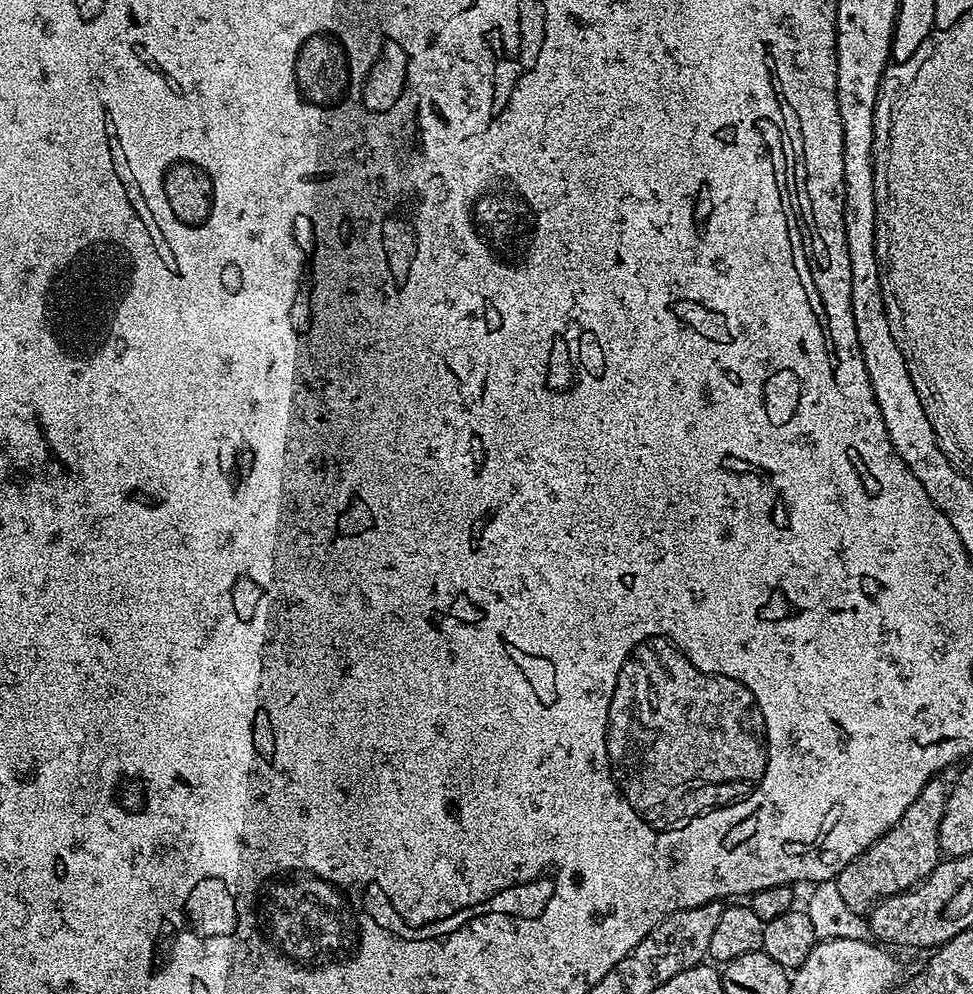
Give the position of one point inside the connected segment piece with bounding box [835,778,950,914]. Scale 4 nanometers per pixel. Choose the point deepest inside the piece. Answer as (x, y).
(902, 858)

